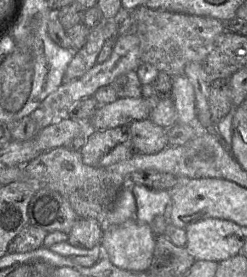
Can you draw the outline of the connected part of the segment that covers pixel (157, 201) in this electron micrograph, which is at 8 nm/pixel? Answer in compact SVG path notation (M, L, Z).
M127 182L127 185L125 186L129 186L133 192L133 195L135 197L135 201L136 201L136 220L138 222L141 222L142 224L147 224L151 227L152 231L154 232L155 236L161 233L157 233L155 230L153 230L153 226L155 223L155 218L157 216L162 216L165 212L165 208L167 206L167 204L169 202L171 202L170 199L170 194L168 193L168 191L166 190L152 190L147 188L146 186L140 185L140 184L132 184L131 182Z

